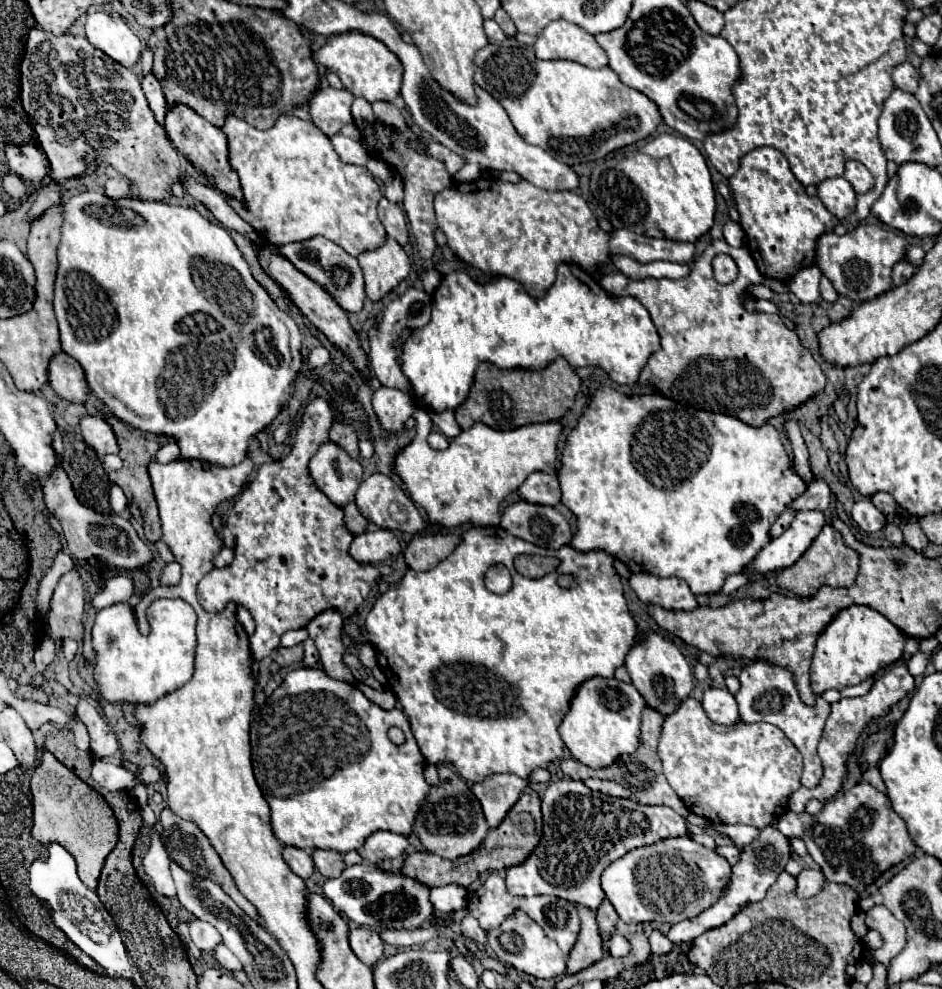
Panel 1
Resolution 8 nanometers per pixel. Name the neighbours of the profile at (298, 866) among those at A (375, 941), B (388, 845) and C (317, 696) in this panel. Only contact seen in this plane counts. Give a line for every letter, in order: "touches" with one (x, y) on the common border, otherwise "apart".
A: apart
B: apart
C: touches (297, 847)

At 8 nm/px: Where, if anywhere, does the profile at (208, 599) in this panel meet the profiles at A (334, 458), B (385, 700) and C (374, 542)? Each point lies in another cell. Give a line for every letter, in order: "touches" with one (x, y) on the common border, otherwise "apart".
A: touches (313, 480)
B: apart
C: touches (353, 558)

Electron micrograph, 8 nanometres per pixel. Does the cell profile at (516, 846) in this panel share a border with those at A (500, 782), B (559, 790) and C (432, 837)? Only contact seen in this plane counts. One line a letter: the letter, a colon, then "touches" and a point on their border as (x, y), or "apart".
A: touches (508, 811)
B: touches (537, 844)
C: touches (462, 855)

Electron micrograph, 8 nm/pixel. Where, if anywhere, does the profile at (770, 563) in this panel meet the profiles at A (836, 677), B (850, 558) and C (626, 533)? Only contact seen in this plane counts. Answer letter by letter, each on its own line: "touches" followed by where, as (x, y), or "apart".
A: apart
B: touches (804, 551)
C: touches (758, 553)

